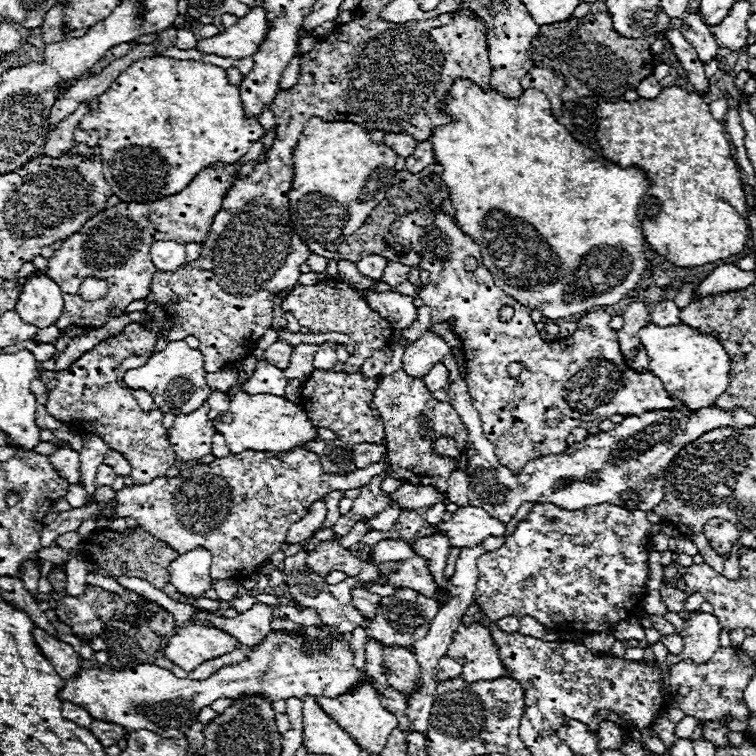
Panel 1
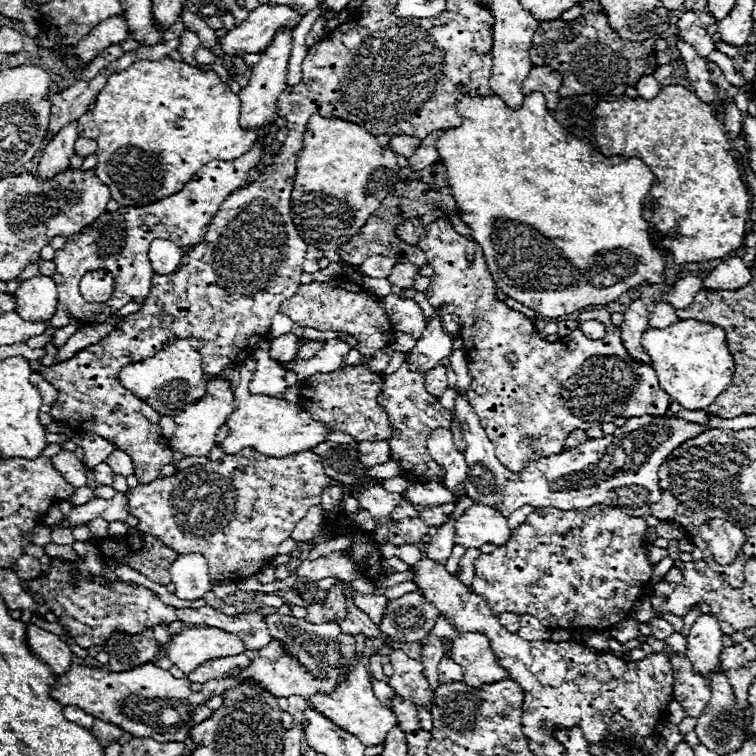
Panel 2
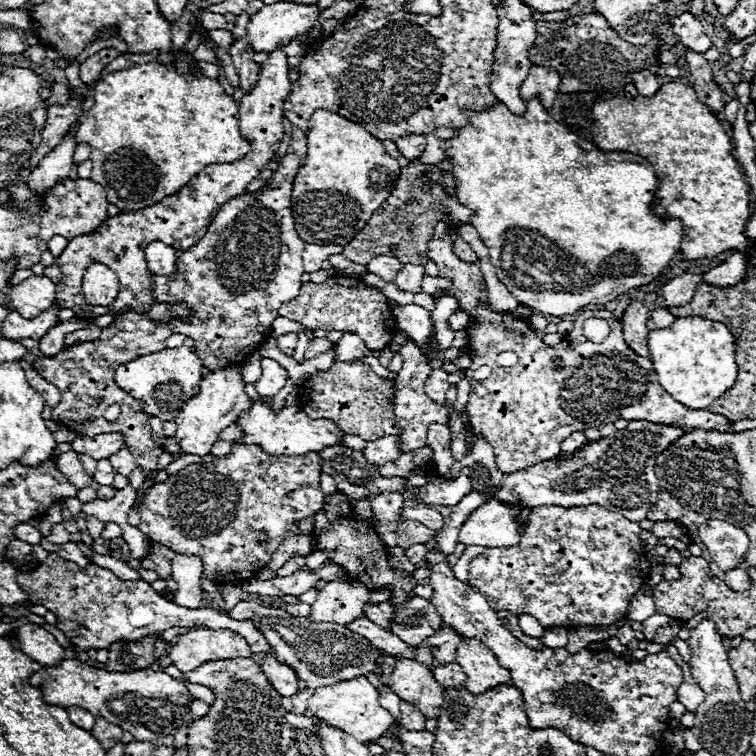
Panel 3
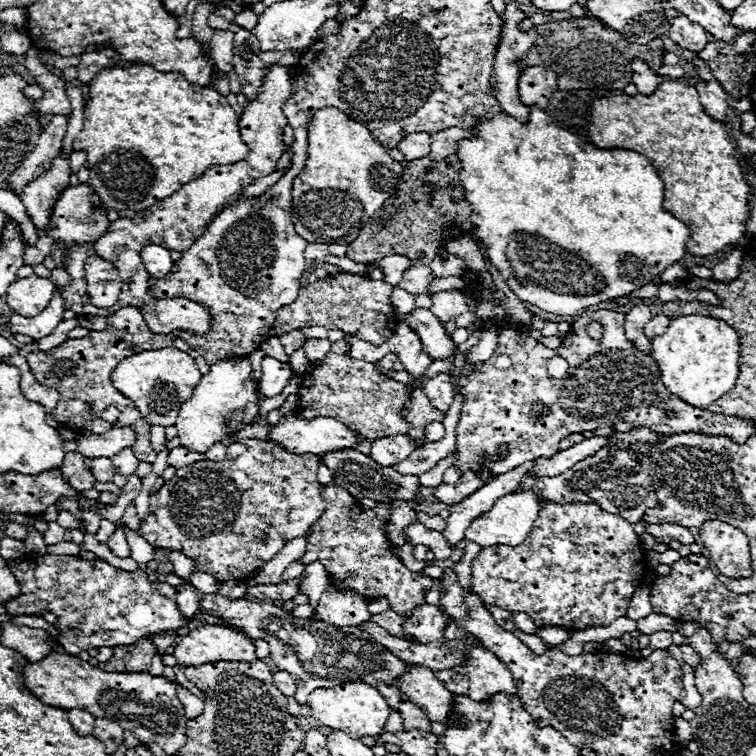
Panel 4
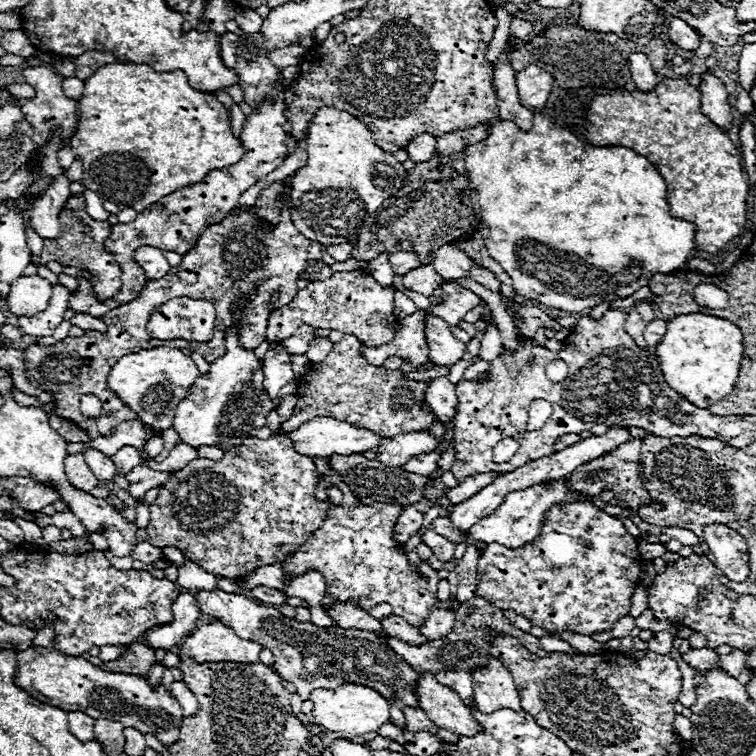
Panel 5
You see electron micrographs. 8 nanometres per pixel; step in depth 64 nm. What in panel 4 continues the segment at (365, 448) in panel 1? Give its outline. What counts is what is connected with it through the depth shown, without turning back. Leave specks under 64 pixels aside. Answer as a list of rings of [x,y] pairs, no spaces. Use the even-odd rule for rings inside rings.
[[[398,434],[398,436],[388,436],[388,438],[378,438],[370,442],[370,458],[378,462],[380,466],[394,466],[410,454],[410,450],[418,448],[418,444],[410,442],[410,438]]]

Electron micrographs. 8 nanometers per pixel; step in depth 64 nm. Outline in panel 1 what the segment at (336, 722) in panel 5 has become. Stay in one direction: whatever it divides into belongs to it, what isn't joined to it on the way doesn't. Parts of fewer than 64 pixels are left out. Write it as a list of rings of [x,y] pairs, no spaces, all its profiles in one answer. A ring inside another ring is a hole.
[[[354,628],[350,634],[350,644],[354,646],[354,658],[358,658],[358,666],[364,666],[364,644],[368,640],[368,634],[364,628]],[[364,684],[356,690],[352,690],[350,694],[342,694],[338,698],[318,696],[318,704],[322,706],[322,710],[326,710],[326,714],[330,714],[330,718],[334,718],[334,722],[338,722],[342,726],[342,730],[346,730],[346,734],[350,734],[350,738],[354,738],[354,742],[358,742],[358,746],[362,750],[368,750],[370,754],[380,754],[384,750],[392,730],[398,728],[396,716],[390,714],[380,704],[380,696],[370,684]]]

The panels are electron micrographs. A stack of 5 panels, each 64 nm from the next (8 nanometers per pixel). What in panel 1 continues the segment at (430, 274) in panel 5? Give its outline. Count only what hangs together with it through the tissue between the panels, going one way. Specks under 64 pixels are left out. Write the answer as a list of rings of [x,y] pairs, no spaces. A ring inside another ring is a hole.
[[[388,262],[386,270],[382,272],[382,282],[390,284],[390,286],[396,286],[400,282],[406,282],[408,280],[408,266],[400,264],[400,262]]]

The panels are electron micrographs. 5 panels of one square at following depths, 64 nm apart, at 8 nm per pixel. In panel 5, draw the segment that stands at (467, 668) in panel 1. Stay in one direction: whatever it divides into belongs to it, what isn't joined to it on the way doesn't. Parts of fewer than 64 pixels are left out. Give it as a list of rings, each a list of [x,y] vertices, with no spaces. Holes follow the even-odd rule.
[[[488,658],[486,666],[478,666],[472,672],[474,704],[482,712],[494,712],[500,706],[510,706],[520,710],[518,688],[512,680],[510,670],[496,658]]]

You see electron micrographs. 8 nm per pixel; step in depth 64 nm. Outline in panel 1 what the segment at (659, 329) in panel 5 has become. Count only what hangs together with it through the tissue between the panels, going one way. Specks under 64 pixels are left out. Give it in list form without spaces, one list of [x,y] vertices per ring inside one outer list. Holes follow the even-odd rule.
[[[662,300],[650,312],[650,322],[658,322],[658,326],[680,324],[680,308],[672,300]]]

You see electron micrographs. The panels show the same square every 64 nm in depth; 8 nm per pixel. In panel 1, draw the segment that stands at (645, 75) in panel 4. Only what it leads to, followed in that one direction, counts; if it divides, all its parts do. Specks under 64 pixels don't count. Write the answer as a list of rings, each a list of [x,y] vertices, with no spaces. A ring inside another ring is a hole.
[[[650,76],[650,78],[644,78],[644,80],[640,82],[640,86],[638,86],[636,92],[638,92],[642,98],[652,100],[652,98],[656,98],[656,96],[662,92],[662,86],[660,86],[660,82],[658,82],[654,76]]]

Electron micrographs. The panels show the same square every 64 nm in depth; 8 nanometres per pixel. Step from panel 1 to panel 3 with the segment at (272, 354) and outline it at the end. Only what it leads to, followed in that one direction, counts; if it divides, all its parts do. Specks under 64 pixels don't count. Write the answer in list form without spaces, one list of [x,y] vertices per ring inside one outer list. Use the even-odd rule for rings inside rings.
[[[282,334],[276,338],[278,342],[278,350],[282,350],[282,354],[286,356],[292,356],[294,354],[294,348],[296,348],[296,334]]]

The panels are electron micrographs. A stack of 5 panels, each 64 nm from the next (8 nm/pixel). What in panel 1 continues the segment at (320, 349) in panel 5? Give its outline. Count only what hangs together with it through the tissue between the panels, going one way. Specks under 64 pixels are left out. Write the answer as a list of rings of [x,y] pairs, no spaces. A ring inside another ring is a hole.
[[[298,344],[292,350],[292,358],[290,364],[284,371],[287,379],[306,380],[310,376],[310,372],[314,370],[312,366],[312,358],[316,354],[318,346],[316,344]]]

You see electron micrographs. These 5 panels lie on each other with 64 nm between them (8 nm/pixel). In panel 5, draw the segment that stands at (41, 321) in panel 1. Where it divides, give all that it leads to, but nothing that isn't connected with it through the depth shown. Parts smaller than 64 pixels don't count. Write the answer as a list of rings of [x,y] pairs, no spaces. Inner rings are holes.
[[[20,276],[12,282],[6,298],[8,308],[14,316],[34,316],[42,312],[52,294],[52,284],[40,276]]]

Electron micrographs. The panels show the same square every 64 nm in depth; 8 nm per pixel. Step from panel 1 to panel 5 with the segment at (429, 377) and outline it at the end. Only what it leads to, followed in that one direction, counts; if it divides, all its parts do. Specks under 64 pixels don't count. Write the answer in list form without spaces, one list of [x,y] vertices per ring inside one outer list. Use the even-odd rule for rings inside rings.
[[[446,376],[434,378],[426,388],[426,404],[438,414],[438,420],[442,424],[446,424],[450,418],[454,420],[458,406],[454,384]]]

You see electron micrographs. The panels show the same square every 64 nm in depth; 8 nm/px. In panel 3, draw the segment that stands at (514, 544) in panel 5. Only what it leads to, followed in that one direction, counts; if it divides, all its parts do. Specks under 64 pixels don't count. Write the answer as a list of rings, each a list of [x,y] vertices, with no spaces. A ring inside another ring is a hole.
[[[490,500],[476,508],[460,528],[458,542],[466,546],[514,546],[520,538],[520,524],[514,522],[514,514],[520,506],[508,508],[498,500]]]

